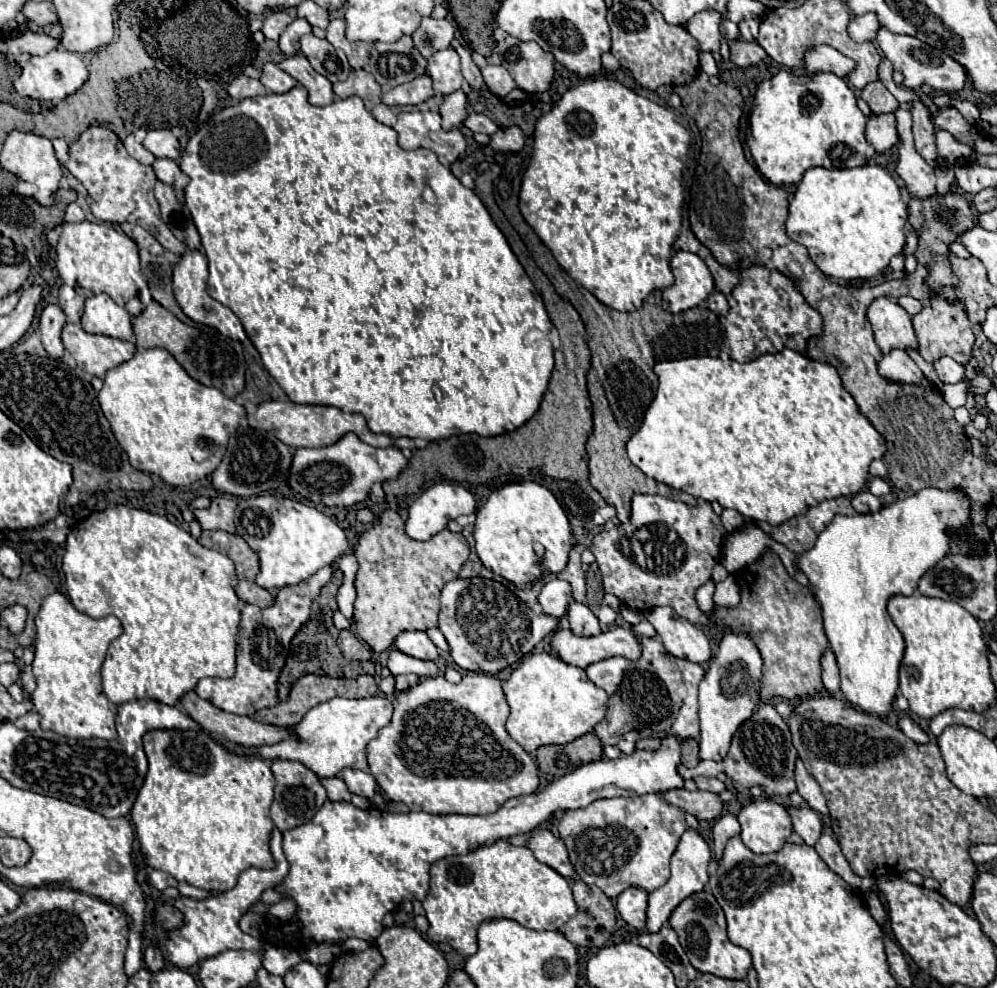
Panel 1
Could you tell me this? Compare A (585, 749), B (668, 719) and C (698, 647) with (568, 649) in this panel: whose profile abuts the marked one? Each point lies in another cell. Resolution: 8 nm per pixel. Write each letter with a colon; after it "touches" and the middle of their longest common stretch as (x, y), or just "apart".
A: apart
B: touches (623, 656)
C: touches (652, 625)

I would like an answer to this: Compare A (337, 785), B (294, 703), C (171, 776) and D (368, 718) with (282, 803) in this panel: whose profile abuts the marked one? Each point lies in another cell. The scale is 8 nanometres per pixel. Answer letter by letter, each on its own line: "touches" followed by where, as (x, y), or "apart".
A: touches (324, 788)
B: apart
C: touches (273, 793)
D: touches (298, 762)

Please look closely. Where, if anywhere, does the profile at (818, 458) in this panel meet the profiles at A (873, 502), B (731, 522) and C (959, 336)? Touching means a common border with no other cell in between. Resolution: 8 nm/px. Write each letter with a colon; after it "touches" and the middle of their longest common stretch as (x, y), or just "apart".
A: touches (858, 492)
B: touches (738, 512)
C: apart

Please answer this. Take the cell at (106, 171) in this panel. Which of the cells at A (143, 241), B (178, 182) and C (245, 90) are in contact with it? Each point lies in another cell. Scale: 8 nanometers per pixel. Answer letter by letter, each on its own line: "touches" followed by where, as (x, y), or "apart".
A: touches (146, 230)
B: touches (154, 172)
C: apart

